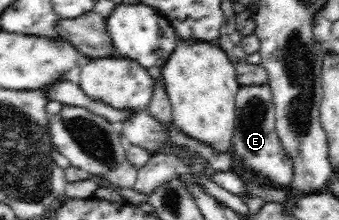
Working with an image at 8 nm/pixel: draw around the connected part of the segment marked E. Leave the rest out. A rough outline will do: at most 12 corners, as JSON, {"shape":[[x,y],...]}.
{"shape":[[269,85],[236,95],[234,154],[270,185],[291,186],[294,160],[275,129]]}

